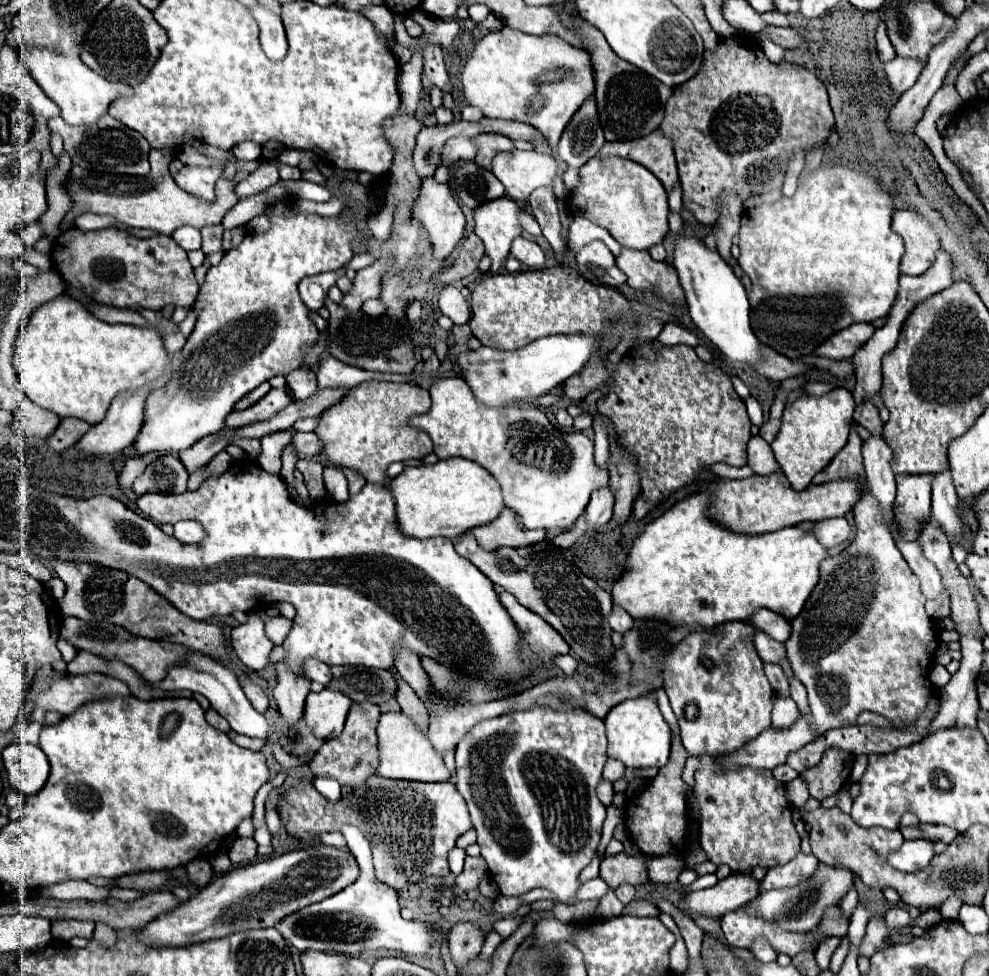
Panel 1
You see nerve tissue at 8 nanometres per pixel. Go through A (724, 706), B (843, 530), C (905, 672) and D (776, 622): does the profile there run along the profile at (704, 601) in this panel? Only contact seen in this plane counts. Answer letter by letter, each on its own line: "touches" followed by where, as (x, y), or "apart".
A: touches (731, 621)
B: touches (818, 541)
C: touches (812, 588)
D: touches (771, 610)

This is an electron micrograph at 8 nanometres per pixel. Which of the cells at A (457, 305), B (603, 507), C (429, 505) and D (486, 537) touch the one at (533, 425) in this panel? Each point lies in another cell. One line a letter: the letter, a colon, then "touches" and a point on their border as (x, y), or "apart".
A: apart
B: touches (591, 493)
C: touches (484, 469)
D: touches (521, 521)

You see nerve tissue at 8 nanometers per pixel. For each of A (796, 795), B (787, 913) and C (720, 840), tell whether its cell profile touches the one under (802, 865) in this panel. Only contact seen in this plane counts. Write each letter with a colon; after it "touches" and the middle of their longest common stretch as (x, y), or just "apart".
A: apart
B: touches (793, 885)
C: touches (785, 863)

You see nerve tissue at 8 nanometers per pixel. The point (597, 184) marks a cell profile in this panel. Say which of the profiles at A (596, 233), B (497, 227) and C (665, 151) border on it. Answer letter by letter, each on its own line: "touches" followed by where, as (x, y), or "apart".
A: touches (601, 227)
B: apart
C: touches (638, 163)

